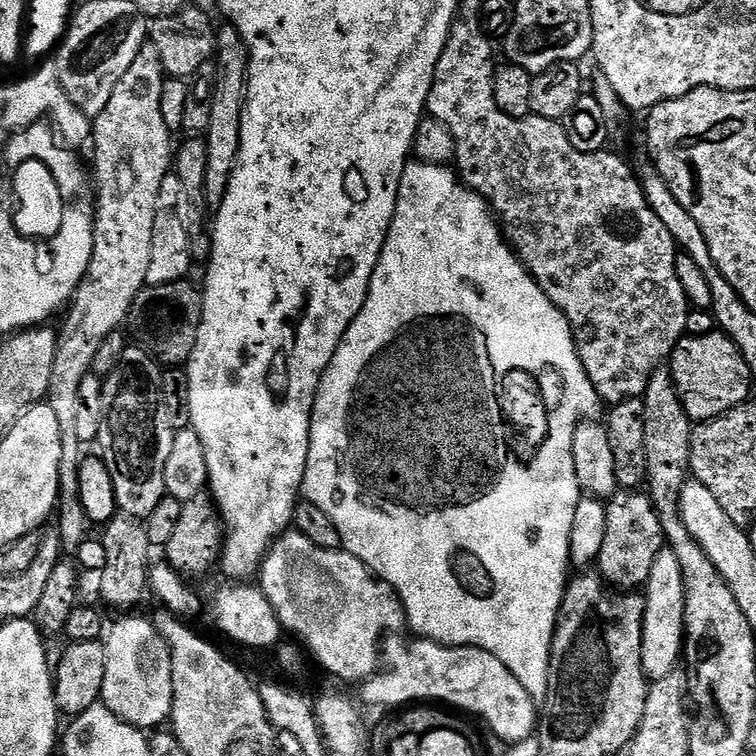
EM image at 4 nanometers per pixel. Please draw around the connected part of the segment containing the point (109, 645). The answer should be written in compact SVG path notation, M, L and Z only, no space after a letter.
M128 614L125 620L109 627L103 641L106 650L106 678L102 682L100 700L119 720L141 730L156 730L172 715L172 655L168 643L158 634L151 619Z

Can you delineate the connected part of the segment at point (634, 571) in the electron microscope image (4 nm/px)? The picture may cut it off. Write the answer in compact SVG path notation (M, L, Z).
M620 490L605 505L605 539L599 551L596 568L605 583L621 591L633 591L643 587L653 569L654 559L665 549L666 541L661 518L653 506L651 497L638 490Z

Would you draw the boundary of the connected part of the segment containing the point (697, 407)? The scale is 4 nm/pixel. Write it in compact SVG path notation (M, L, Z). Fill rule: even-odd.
M713 331L704 332L701 336L685 335L670 357L672 381L676 383L676 392L680 395L688 419L693 422L713 420L745 403L754 383L738 346L724 331Z

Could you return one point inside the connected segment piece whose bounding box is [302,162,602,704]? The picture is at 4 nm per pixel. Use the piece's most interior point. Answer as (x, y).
(441, 441)

